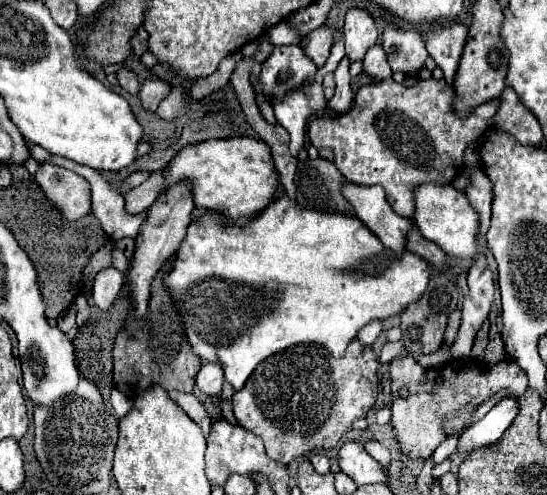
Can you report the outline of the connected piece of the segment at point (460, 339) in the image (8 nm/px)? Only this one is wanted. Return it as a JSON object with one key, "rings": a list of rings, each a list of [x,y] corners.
{"rings":[[[484,256],[474,262],[472,270],[468,272],[468,294],[462,302],[462,324],[452,350],[452,360],[468,360],[470,350],[476,338],[476,332],[490,316],[494,300],[494,276],[486,266]]]}

